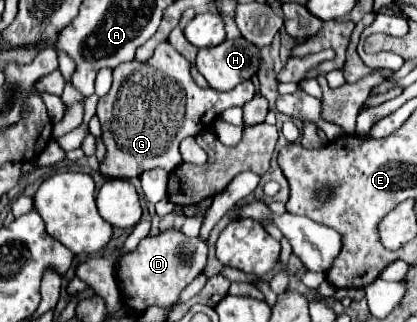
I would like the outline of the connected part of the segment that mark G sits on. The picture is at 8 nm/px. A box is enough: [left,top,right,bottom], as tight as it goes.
[97,41,255,179]

